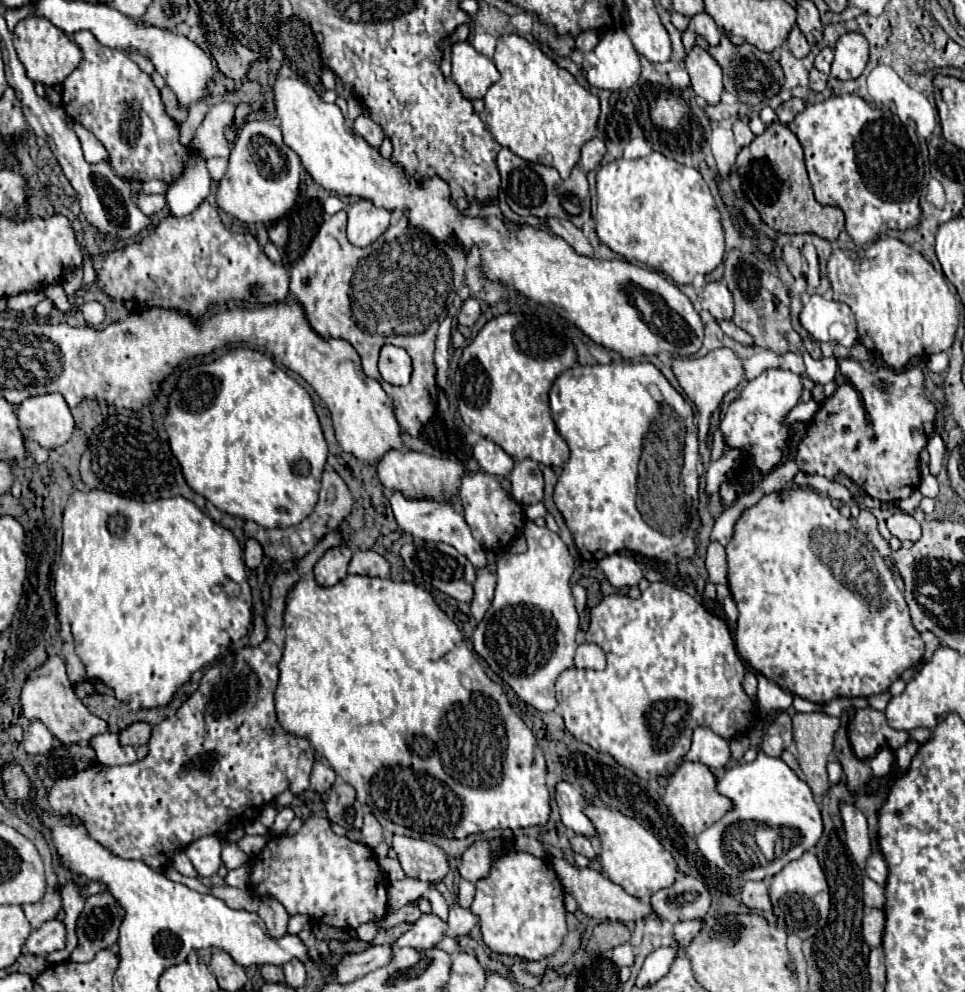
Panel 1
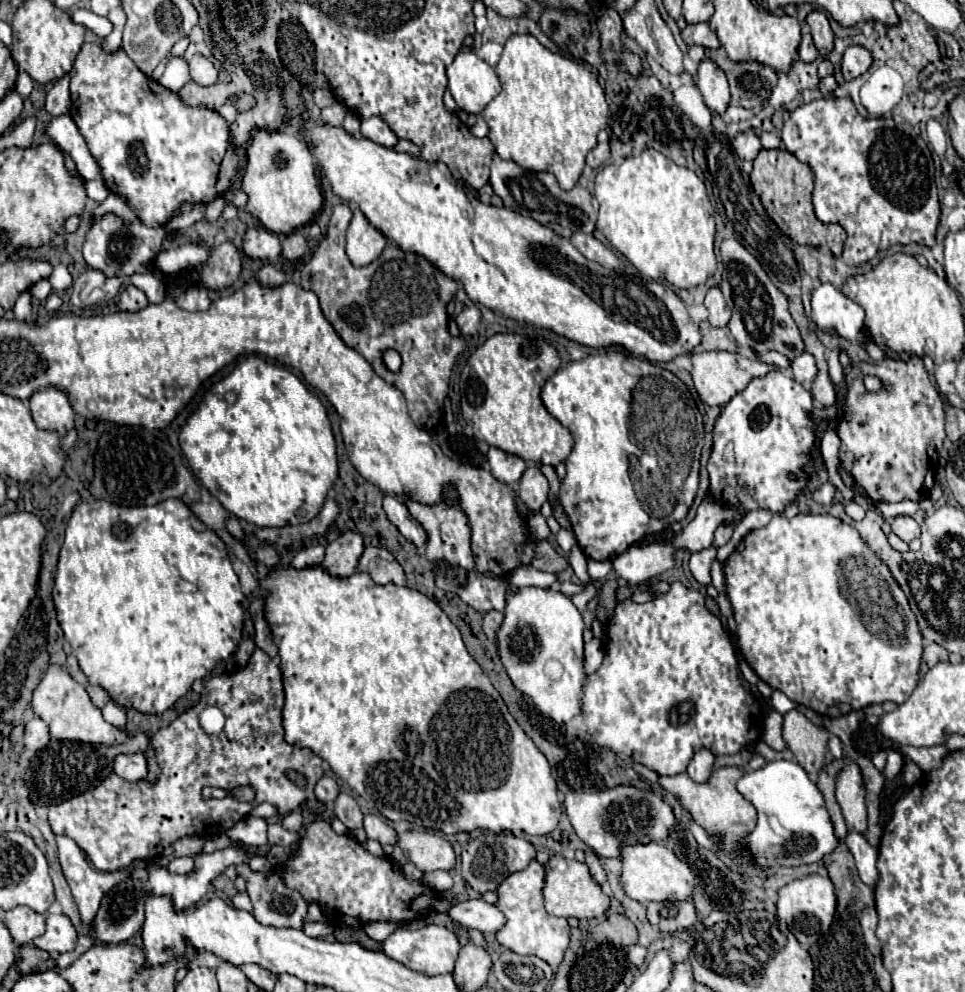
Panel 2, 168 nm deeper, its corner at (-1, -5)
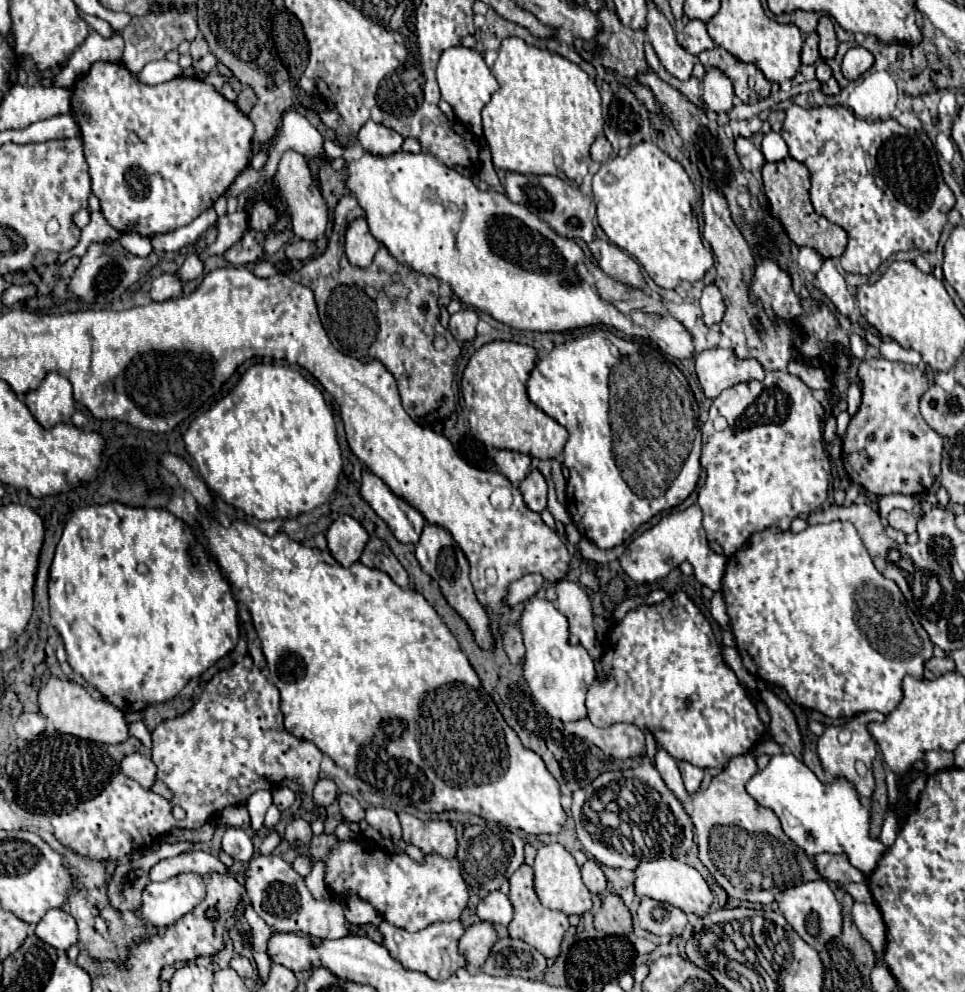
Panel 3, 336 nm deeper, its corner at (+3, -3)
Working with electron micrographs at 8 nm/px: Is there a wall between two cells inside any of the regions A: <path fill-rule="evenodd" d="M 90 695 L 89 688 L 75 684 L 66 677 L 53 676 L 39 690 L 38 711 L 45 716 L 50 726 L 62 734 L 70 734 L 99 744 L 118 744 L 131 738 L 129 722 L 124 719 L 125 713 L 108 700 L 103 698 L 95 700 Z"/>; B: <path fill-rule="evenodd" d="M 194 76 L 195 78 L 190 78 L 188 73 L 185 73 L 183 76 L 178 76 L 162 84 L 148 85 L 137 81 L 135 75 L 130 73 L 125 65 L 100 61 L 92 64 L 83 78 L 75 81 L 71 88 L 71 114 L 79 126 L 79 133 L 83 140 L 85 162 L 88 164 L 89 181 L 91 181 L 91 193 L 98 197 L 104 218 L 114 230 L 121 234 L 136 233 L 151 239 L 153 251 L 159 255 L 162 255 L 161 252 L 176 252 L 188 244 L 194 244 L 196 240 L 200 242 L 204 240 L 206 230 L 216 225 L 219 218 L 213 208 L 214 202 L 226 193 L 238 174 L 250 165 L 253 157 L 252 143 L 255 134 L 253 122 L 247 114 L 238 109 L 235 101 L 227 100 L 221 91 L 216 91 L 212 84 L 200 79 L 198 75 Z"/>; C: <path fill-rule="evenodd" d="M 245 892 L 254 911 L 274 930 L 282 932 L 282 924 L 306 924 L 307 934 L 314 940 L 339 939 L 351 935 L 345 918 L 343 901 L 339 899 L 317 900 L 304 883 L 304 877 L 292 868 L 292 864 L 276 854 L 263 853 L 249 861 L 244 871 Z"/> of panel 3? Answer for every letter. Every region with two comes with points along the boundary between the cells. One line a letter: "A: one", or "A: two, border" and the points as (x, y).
A: one
B: two, border (212, 207), (208, 207), (189, 223), (166, 233), (157, 233), (151, 239)
C: one

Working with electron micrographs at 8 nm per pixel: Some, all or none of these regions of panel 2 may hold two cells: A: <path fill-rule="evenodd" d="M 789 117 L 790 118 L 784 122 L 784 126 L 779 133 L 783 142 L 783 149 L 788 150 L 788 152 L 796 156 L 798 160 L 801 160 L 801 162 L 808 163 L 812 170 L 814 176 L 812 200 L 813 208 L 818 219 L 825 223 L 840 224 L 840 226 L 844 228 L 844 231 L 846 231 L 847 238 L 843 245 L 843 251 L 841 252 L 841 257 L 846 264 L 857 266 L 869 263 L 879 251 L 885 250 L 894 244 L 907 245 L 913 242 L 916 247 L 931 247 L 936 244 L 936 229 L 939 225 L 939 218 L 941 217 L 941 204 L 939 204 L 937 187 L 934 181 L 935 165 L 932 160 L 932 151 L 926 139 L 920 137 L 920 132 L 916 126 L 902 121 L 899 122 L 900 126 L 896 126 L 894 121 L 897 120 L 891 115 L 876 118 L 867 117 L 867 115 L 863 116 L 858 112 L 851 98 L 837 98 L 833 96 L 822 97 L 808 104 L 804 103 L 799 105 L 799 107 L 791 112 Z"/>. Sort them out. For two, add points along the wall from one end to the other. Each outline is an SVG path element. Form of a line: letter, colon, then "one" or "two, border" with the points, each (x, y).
A: one

